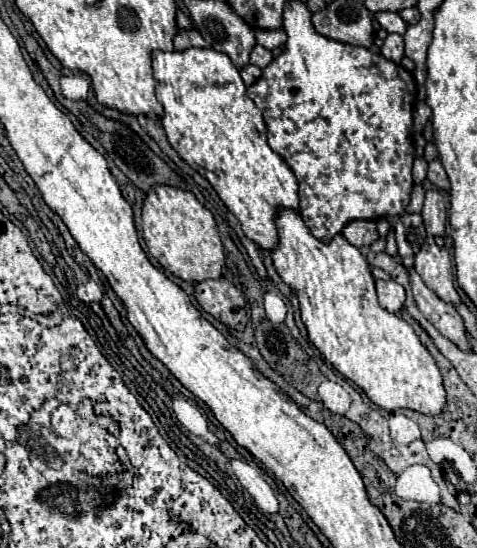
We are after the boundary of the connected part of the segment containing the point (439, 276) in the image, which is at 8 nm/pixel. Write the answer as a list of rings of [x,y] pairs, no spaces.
[[[431,239],[415,253],[415,271],[421,275],[425,285],[435,291],[447,303],[459,303],[459,295],[453,285],[451,255],[447,249],[437,247]]]

